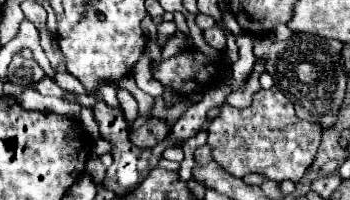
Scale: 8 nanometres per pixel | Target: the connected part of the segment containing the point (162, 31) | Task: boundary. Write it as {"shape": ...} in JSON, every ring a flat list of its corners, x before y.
{"shape":[[163,21,157,27,157,40,155,40,159,45,163,46,168,37,173,35,177,30,176,24,173,21]]}

